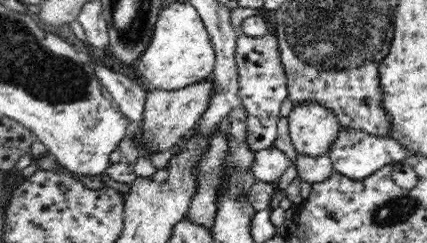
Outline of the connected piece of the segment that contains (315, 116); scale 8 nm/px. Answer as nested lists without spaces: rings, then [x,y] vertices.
[[[318,102],[294,105],[288,117],[291,143],[300,155],[328,155],[341,129],[336,114]]]

